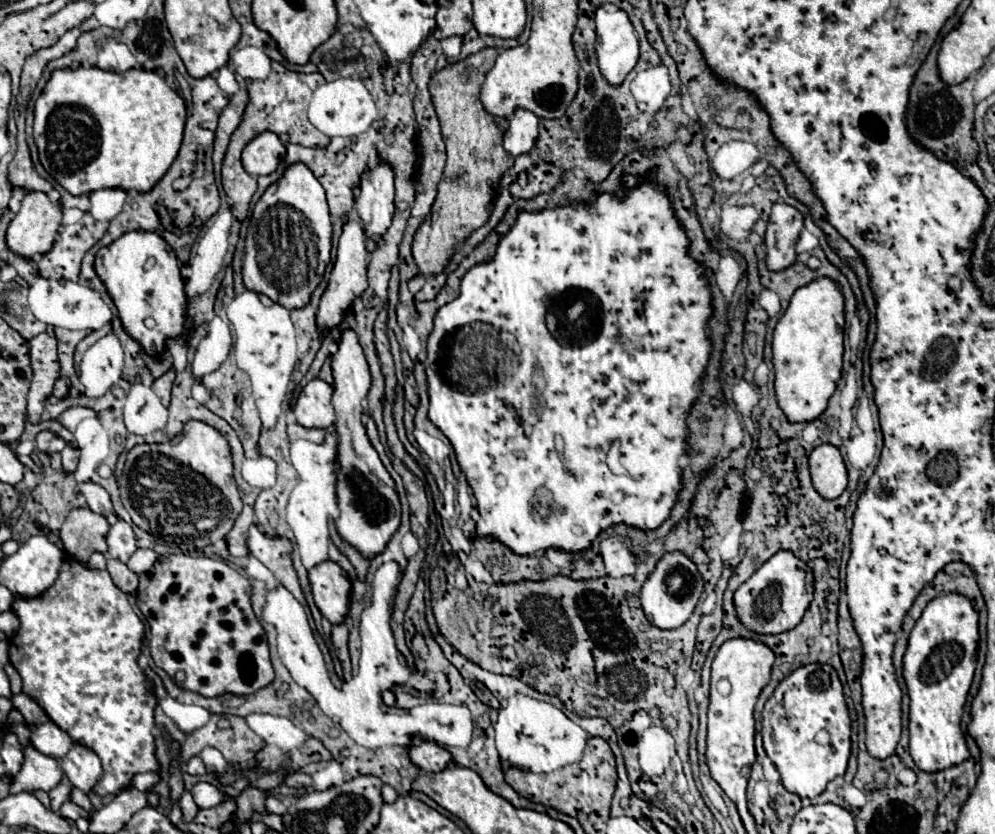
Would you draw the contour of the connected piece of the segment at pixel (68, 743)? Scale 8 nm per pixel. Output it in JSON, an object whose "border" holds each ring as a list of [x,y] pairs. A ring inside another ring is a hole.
{"border":[[[45,722],[45,724],[37,726],[37,728],[33,728],[33,732],[31,732],[31,744],[41,754],[51,756],[55,760],[61,760],[61,758],[65,758],[65,754],[73,746],[73,740],[57,724]]]}

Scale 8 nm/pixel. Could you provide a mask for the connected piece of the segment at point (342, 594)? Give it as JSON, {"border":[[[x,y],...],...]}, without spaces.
{"border":[[[325,560],[309,570],[309,582],[321,614],[331,624],[343,622],[351,596],[351,582],[347,574],[343,574],[343,568],[337,562]]]}

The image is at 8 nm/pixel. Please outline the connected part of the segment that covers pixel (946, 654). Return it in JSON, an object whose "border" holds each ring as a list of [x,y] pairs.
{"border":[[[957,592],[931,600],[911,630],[903,658],[903,678],[911,698],[909,752],[923,772],[939,772],[969,758],[969,748],[961,732],[961,714],[975,672],[977,642],[979,614],[971,608],[971,600]]]}

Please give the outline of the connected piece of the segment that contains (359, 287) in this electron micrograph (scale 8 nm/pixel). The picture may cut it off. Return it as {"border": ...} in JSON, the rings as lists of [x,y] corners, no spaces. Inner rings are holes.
{"border":[[[349,218],[343,224],[343,232],[339,238],[339,246],[337,246],[337,260],[333,264],[331,276],[329,276],[329,286],[321,296],[321,304],[319,304],[319,312],[317,312],[317,326],[319,330],[329,330],[333,326],[339,326],[345,310],[351,306],[351,302],[361,296],[367,288],[367,236],[363,232],[363,224],[359,218]]]}

